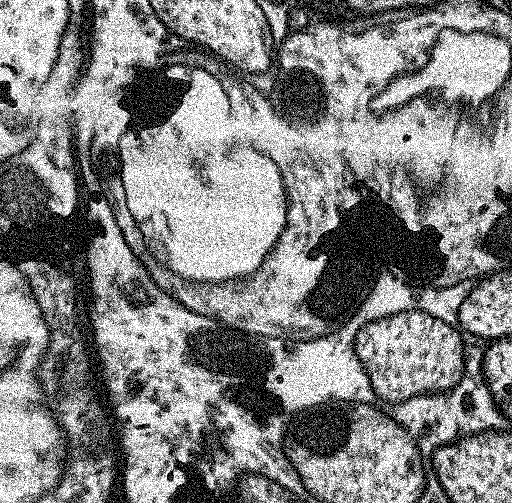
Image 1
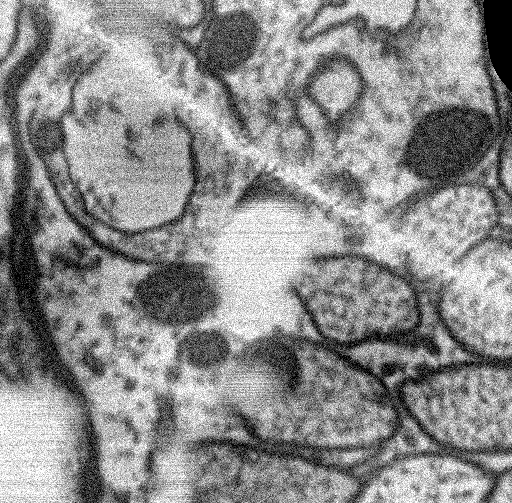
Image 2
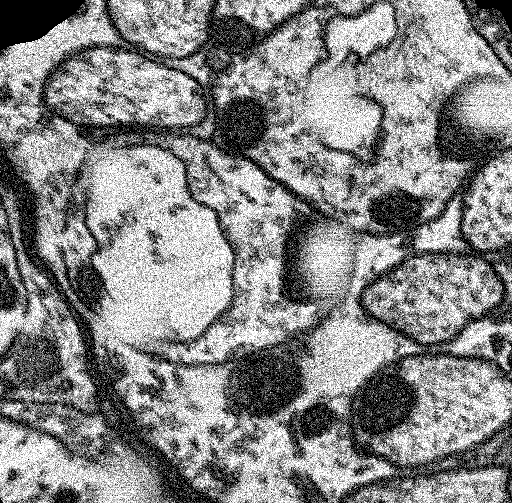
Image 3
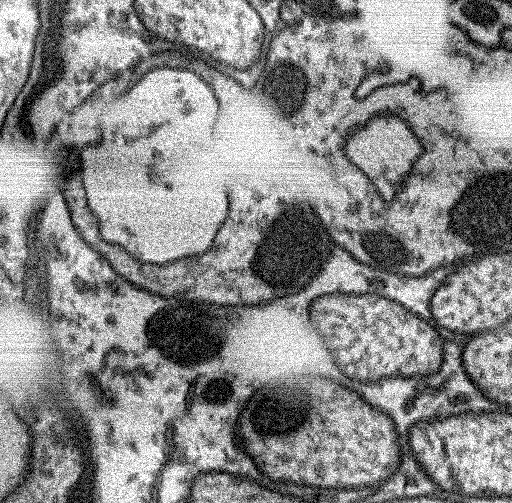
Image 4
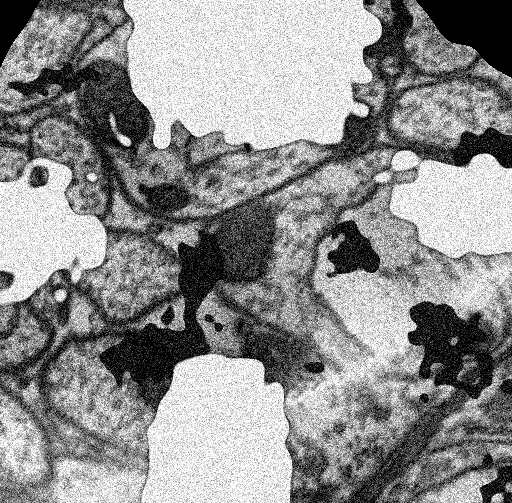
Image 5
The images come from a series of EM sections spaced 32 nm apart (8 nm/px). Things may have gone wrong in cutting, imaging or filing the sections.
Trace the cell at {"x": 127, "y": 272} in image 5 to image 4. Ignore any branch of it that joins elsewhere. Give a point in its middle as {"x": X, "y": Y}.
{"x": 369, "y": 337}

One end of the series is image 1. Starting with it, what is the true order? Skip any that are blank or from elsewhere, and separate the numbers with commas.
1, 2, 3, 4, 5

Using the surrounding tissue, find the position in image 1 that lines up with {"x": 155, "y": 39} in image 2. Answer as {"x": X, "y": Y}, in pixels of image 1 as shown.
{"x": 223, "y": 79}

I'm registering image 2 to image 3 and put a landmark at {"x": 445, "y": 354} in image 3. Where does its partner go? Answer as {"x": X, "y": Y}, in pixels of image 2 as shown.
{"x": 336, "y": 355}

